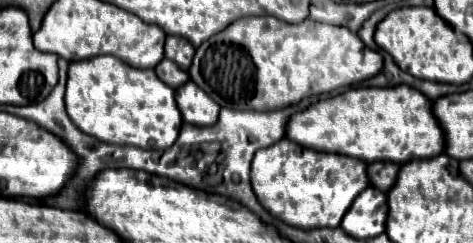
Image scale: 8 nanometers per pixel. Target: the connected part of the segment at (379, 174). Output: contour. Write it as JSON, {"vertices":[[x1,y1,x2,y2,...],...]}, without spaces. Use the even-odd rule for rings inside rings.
{"vertices":[[376,161,376,163,368,165,368,181,378,191,388,191,396,179,398,169,400,169,400,165,396,165,396,163]]}

